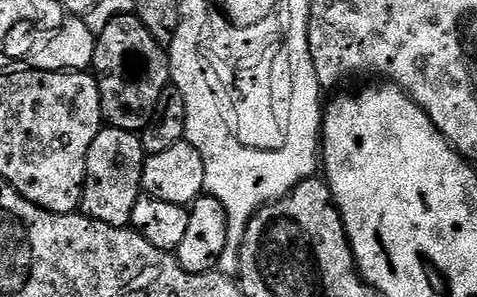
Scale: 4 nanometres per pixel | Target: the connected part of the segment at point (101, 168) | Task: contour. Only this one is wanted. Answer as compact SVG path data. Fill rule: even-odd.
M105 126L94 137L86 161L83 214L111 227L127 228L132 222L134 205L139 201L144 185L144 140L137 132Z

